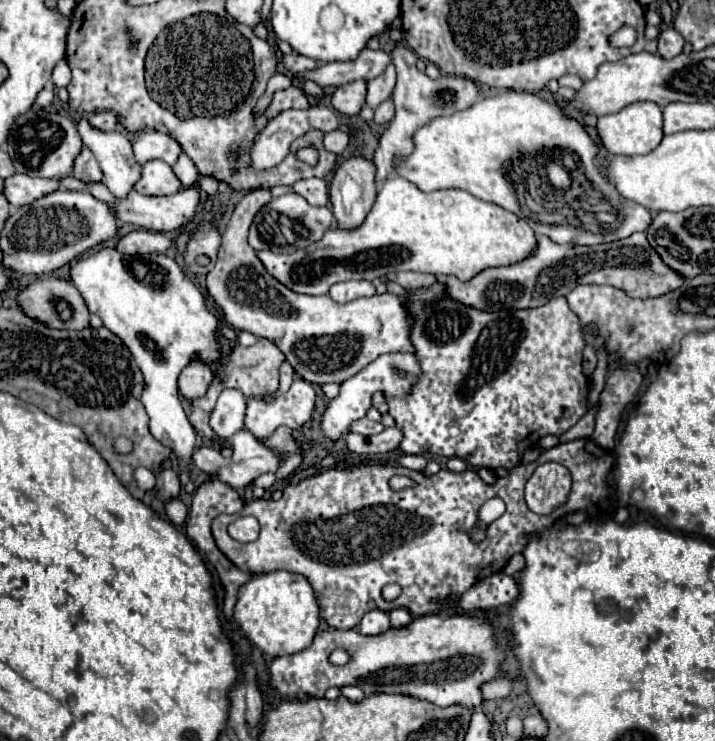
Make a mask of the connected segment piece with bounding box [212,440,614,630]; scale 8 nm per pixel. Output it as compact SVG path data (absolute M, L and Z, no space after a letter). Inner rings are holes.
M574 440L574 442L568 442L568 444L558 444L556 448L542 452L536 462L530 462L530 464L526 464L526 466L516 466L516 468L512 468L512 470L510 470L510 476L498 478L498 482L496 482L494 486L486 486L486 484L480 480L480 476L478 476L476 472L472 472L472 470L466 470L464 474L456 474L456 472L450 472L450 470L440 470L438 474L426 478L422 472L414 472L414 470L402 468L402 466L370 464L370 466L356 466L356 468L350 468L350 470L330 468L330 470L324 470L324 472L320 472L320 474L316 474L316 476L310 476L310 478L300 480L296 486L286 486L286 488L284 488L284 496L282 496L282 500L278 500L278 502L276 502L276 500L264 500L264 498L260 498L260 500L246 502L244 508L240 510L240 514L220 514L220 516L214 518L214 522L212 522L212 536L214 536L214 540L216 540L218 550L222 550L222 554L226 554L226 558L228 558L230 562L234 562L236 568L240 568L240 570L244 570L244 572L248 572L248 574L264 574L264 572L274 572L274 570L286 570L286 572L302 574L302 576L310 582L310 586L312 586L312 590L314 590L314 594L316 594L322 620L324 620L328 626L332 626L332 628L352 630L352 628L356 628L356 626L360 624L362 616L364 616L366 612L374 610L374 608L376 608L376 610L382 610L382 612L390 612L390 610L394 610L394 608L406 608L406 610L410 610L410 612L416 614L416 616L424 616L424 614L430 614L430 612L436 612L438 608L442 608L442 606L438 606L438 602L442 602L444 598L448 598L448 596L460 596L460 594L464 594L470 586L474 586L476 582L480 582L482 578L500 572L500 570L504 568L504 564L506 564L514 554L518 554L518 552L524 550L524 546L526 546L526 542L528 542L526 534L530 534L530 532L540 532L540 530L552 526L560 516L564 516L564 514L568 514L568 512L576 512L576 510L588 512L588 516L590 516L592 520L610 520L610 518L614 516L614 506L612 506L612 500L610 500L610 486L608 486L608 474L610 474L612 464L614 464L612 452L600 450L598 446L592 446L592 450L590 450L590 448L588 448L588 442L590 442L590 440ZM540 462L560 462L560 464L564 464L564 466L570 470L570 474L572 474L572 490L570 490L570 494L568 494L566 504L558 506L558 508L556 508L552 514L548 514L548 516L540 516L540 514L530 512L528 506L526 506L526 502L524 502L524 486L526 486L526 480L528 480L528 478L532 476L532 472L540 466ZM398 474L408 476L408 478L414 482L414 486L408 488L408 490L398 490L398 492L392 490L392 488L388 488L388 480L390 480L392 476L398 476ZM494 496L498 496L498 498L504 500L506 512L504 512L496 522L492 522L492 524L488 526L486 538L484 538L480 544L474 544L474 542L470 540L468 532L474 528L474 524L476 524L476 520L478 520L478 510L480 510L480 506L482 506L486 500L494 498ZM240 516L254 516L254 518L258 518L258 522L260 522L260 536L258 536L254 542L242 544L242 542L236 542L236 540L232 540L232 538L228 536L228 532L226 532L228 524L234 522L234 520L240 518ZM390 582L396 582L396 584L400 584L400 588L402 588L400 598L396 598L394 602L386 602L386 600L382 598L382 594L380 594L382 586L384 586L384 584L390 584Z

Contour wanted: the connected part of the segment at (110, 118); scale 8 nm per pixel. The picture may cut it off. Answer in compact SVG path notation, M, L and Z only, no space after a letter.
M112 110L106 112L92 112L90 122L100 130L114 130L118 126L118 116Z

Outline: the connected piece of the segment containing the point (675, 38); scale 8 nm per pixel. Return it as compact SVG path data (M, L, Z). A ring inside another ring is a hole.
M674 28L662 30L660 36L658 36L658 54L662 58L676 58L682 52L684 42L686 40Z

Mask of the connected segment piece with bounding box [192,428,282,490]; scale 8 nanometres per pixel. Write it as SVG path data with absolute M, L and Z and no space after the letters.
M246 428L238 430L238 434L234 434L234 436L230 438L230 446L232 446L234 454L228 456L228 458L222 456L220 450L216 450L216 448L200 448L200 450L194 452L192 458L194 458L194 464L196 464L202 472L206 472L208 476L214 476L216 480L228 484L228 486L234 488L234 490L248 486L250 482L254 482L254 480L256 480L260 474L264 474L264 472L276 472L278 466L282 464L280 456L274 454L274 452L270 452L268 448L260 446L258 440L254 440L254 436L250 434L250 430L246 430Z

